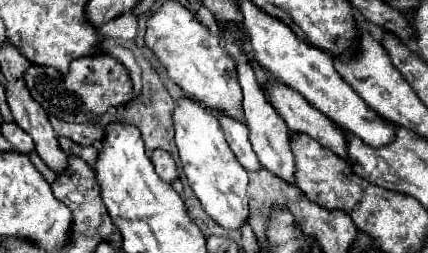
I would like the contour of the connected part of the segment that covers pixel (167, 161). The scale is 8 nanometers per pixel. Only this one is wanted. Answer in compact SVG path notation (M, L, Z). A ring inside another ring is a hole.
M154 150L152 156L150 156L154 168L156 168L156 174L164 180L164 182L174 182L178 178L178 168L176 168L176 162L174 158L166 152L166 150Z

